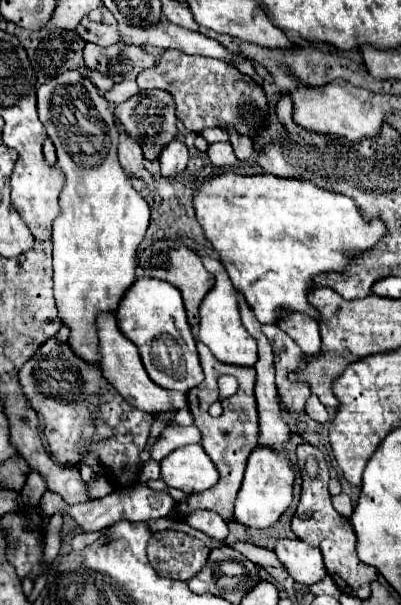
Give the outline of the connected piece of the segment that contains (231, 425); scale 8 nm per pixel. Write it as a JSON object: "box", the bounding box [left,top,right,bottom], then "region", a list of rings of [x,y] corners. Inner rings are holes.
{"box":[184,342,258,522],"region":[[[198,342],[198,354],[200,354],[200,362],[202,362],[202,368],[204,368],[204,382],[200,386],[196,386],[194,390],[188,392],[188,402],[190,402],[190,412],[196,420],[196,428],[202,432],[202,448],[206,450],[206,454],[210,456],[212,462],[216,462],[216,470],[220,474],[220,480],[200,492],[200,494],[192,494],[184,500],[184,504],[188,506],[188,514],[192,514],[194,510],[212,510],[216,514],[220,514],[224,518],[224,522],[234,522],[234,500],[236,500],[236,494],[240,490],[240,484],[242,484],[242,476],[244,476],[244,468],[246,468],[246,460],[248,460],[248,454],[258,446],[258,410],[256,410],[256,398],[254,398],[254,382],[256,382],[256,370],[254,368],[240,368],[240,366],[230,366],[230,364],[222,364],[218,362],[212,352],[202,344]],[[222,374],[232,374],[238,378],[238,392],[230,398],[222,398],[218,394],[218,376]],[[214,402],[220,402],[224,412],[220,418],[212,418],[208,414],[208,408],[214,404]]]}

